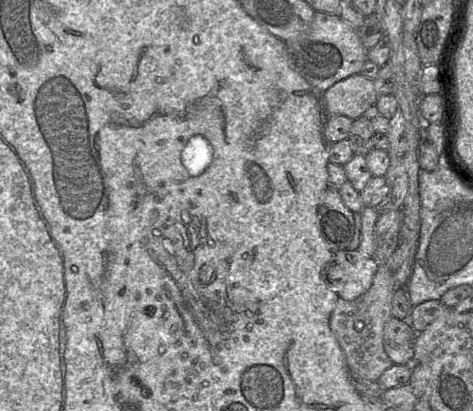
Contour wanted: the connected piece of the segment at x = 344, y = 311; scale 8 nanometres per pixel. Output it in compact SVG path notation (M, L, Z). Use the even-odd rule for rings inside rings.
M382 263L370 289L352 301L339 298L330 316L330 328L345 355L349 371L370 381L377 381L381 374L393 365L384 350L383 333L385 324L392 318L394 293L391 276L385 263Z

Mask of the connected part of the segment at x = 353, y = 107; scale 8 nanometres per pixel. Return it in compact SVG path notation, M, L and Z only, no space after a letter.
M361 74L340 80L324 92L328 114L343 115L353 121L375 105L377 99L373 79Z

